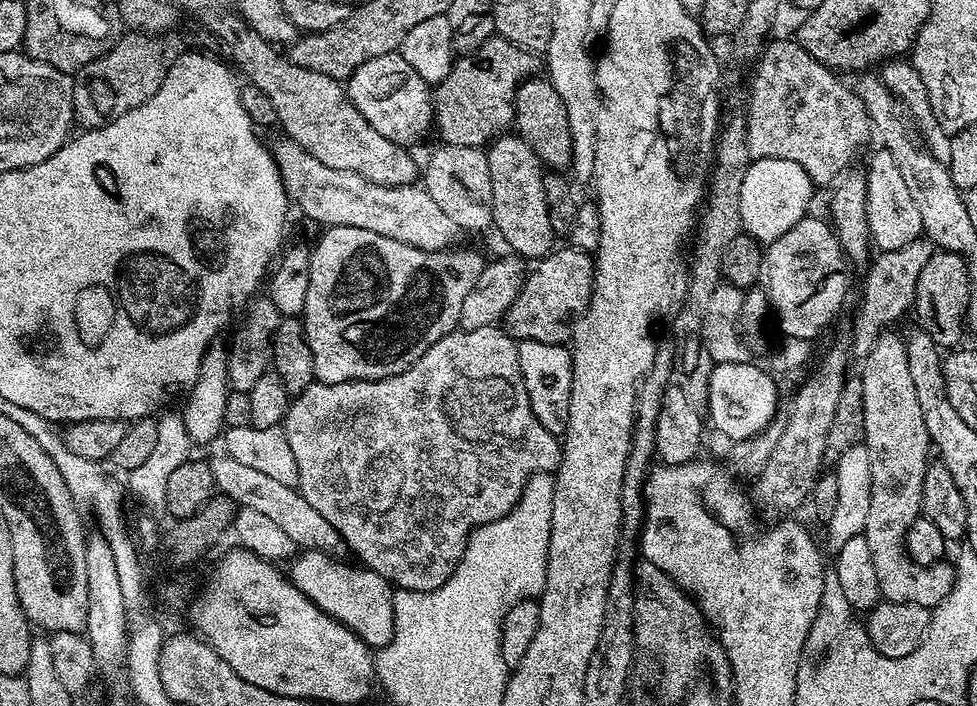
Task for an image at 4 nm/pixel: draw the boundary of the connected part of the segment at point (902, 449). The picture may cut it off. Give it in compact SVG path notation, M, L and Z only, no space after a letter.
M881 334L866 353L868 361L864 369L858 372L862 382L862 410L864 411L864 434L862 443L870 450L870 514L866 517L864 537L870 542L870 555L874 562L874 571L878 574L880 595L890 602L914 602L914 606L937 608L948 597L956 581L956 570L951 563L941 562L922 566L914 562L904 546L904 532L892 524L884 524L884 500L896 500L900 496L899 480L918 482L925 474L930 463L930 441L926 422L922 422L922 406L918 406L918 398L914 390L914 378L910 378L906 346L899 335Z

